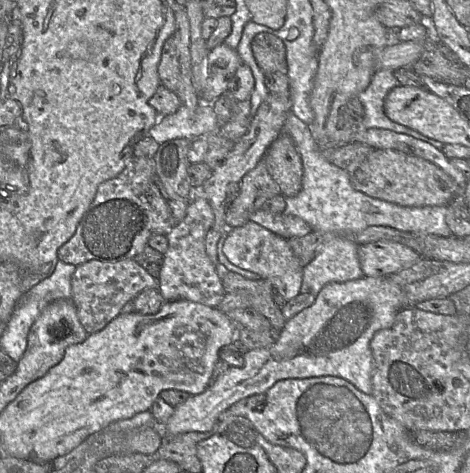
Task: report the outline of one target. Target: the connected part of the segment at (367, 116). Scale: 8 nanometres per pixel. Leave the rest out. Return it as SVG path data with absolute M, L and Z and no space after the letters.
M379 69L376 71L369 86L357 96L365 110L360 128L379 128L406 134L442 150L444 147L443 143L428 138L406 126L398 124L390 120L385 114L384 101L386 96L393 88L399 87L400 85L400 82L394 76L394 71L388 69Z

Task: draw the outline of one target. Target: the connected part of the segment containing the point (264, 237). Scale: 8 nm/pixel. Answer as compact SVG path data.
M248 221L242 226L229 228L223 252L233 265L257 274L259 279L268 280L273 289L276 289L287 302L301 293L304 267L293 254L287 240L263 226Z

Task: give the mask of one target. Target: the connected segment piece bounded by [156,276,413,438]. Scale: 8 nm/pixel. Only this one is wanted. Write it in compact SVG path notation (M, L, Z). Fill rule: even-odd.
M363 276L359 279L349 280L342 283L326 284L319 292L319 294L316 296L316 300L311 306L302 310L293 318L286 321L284 328L280 331L279 339L275 344L267 348L248 350L245 354L244 365L242 367L233 367L233 366L229 367L228 370L222 376L220 376L215 382L211 383L204 392L194 396L190 395L190 397L184 403L179 404L178 406L175 407L175 411L173 415L168 419L168 421L163 426L156 425L156 429L160 433L161 438L163 437L163 435L167 434L176 435L186 432L210 431L215 426L217 426L217 423L219 422L219 416L234 403L249 396L253 396L256 394L265 394L278 381L291 379L291 378L304 379L304 378L312 378L320 376L336 376L349 381L357 389L370 395L372 394L373 391L372 380L371 380L371 373L373 368L373 355L370 348L370 341L377 331L391 327L395 321L396 315L404 307L413 307L413 306L406 306L406 299L403 289L399 285L391 282L388 276L385 277Z

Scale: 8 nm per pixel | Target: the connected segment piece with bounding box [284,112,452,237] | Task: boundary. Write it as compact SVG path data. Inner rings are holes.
M292 112L286 116L284 132L293 139L303 164L302 189L294 197L285 197L285 214L299 217L308 223L313 231L323 233L346 234L370 226L386 226L411 233L452 236L445 221L446 206L408 207L370 197L354 189L350 172L328 161L326 152L315 142L309 125Z

